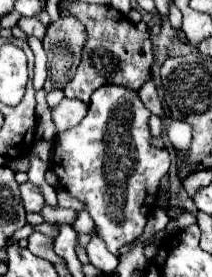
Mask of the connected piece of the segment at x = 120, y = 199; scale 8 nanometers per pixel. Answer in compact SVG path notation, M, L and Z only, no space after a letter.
M105 85L91 95L85 119L77 127L57 133L53 143L49 167L57 173L63 189L87 205L99 237L115 257L121 255L121 247L141 237L159 181L173 163L169 151L159 151L149 143L149 115L135 91Z

